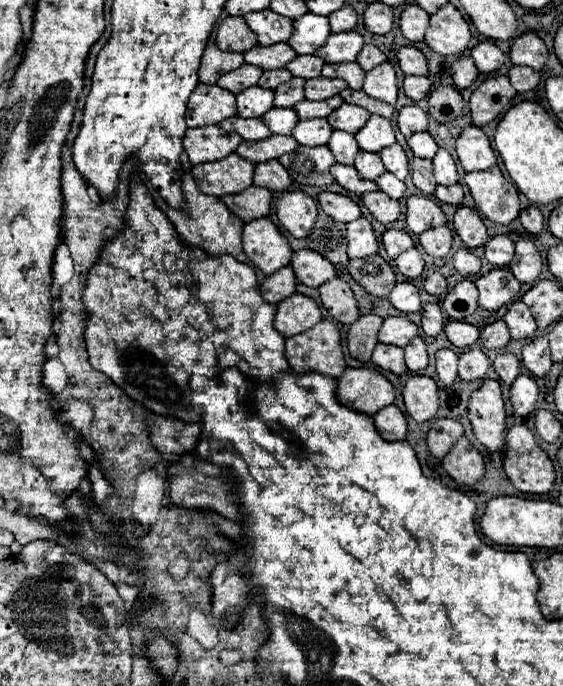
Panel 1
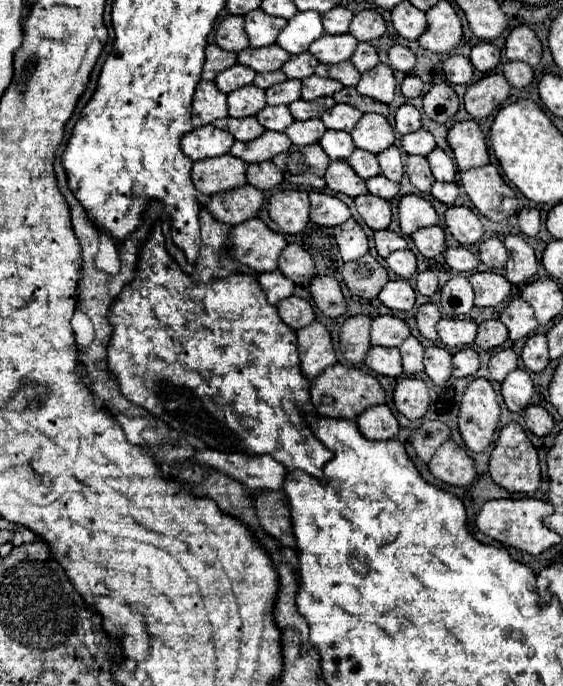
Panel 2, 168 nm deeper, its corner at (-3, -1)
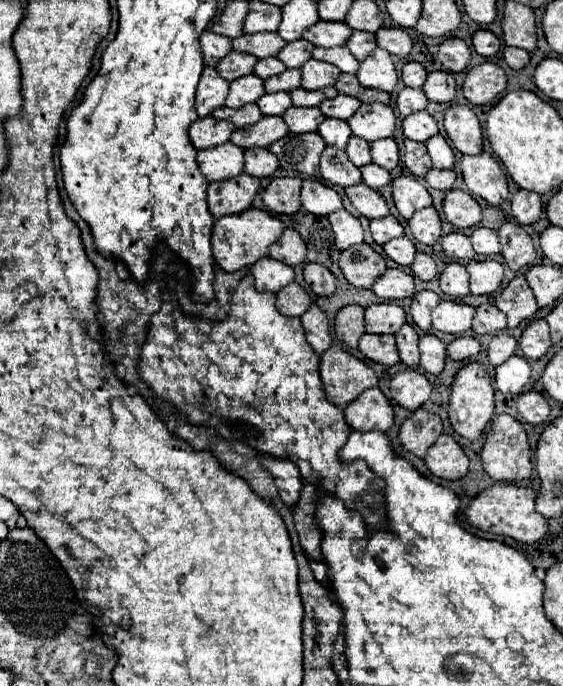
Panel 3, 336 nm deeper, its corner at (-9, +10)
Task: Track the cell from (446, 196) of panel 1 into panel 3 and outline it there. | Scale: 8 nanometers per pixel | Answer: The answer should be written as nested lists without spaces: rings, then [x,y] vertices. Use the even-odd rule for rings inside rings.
[[[428,169],[426,173],[426,183],[440,191],[454,189],[454,181],[456,181],[456,173],[450,169]]]

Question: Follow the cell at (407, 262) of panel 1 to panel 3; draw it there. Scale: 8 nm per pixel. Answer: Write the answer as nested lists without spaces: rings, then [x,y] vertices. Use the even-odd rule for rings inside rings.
[[[398,237],[398,239],[390,239],[382,245],[384,253],[398,265],[406,267],[412,263],[414,255],[416,255],[416,247],[408,237]]]

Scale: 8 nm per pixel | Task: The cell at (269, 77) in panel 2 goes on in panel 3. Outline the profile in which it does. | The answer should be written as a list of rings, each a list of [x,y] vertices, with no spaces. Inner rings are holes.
[[[268,57],[268,59],[260,59],[254,67],[254,75],[258,75],[260,79],[266,79],[266,77],[274,77],[278,73],[282,73],[286,67],[280,59],[276,57]]]

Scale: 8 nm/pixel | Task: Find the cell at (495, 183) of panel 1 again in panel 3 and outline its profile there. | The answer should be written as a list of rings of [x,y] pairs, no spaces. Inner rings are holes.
[[[478,153],[474,157],[464,155],[460,161],[462,177],[472,195],[482,197],[488,205],[498,207],[508,197],[508,183],[498,161],[488,153]]]

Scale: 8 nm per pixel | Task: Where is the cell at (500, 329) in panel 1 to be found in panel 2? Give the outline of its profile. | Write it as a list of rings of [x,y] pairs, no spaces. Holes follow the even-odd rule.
[[[486,320],[478,324],[476,344],[484,350],[494,350],[508,340],[508,328],[500,320]]]

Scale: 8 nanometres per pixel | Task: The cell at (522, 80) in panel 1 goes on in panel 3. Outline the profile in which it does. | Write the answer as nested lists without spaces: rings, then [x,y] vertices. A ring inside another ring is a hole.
[[[504,47],[504,59],[508,63],[510,69],[524,69],[526,63],[530,61],[530,55],[524,49],[516,49],[516,47]]]

